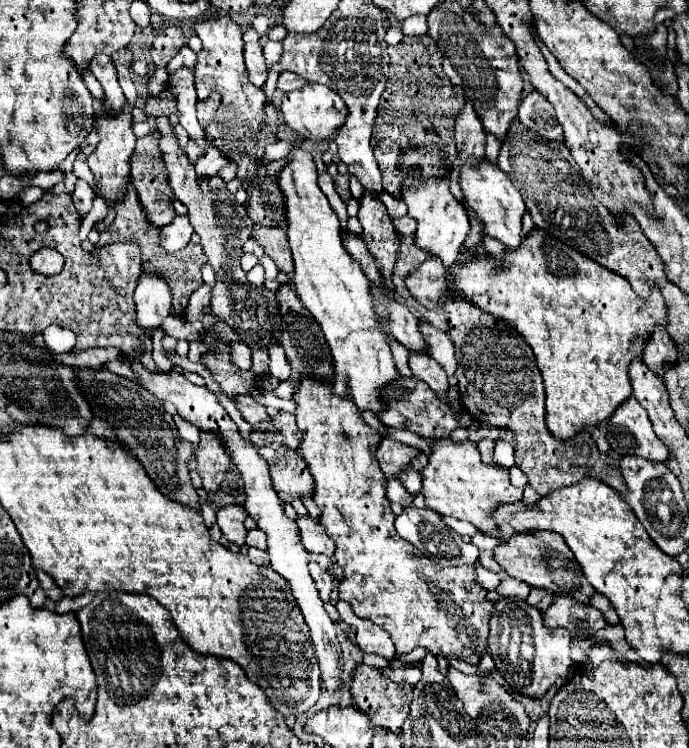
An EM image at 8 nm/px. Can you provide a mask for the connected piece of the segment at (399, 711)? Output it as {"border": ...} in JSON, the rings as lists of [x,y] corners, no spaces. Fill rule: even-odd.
{"border":[[[361,663],[356,667],[350,692],[352,692],[352,698],[354,698],[354,706],[360,708],[362,712],[370,714],[374,726],[382,726],[382,728],[388,728],[392,732],[398,732],[402,728],[402,722],[406,720],[408,708],[410,708],[410,702],[412,702],[412,686],[410,684],[392,682],[390,678],[380,676],[374,668],[364,666]]]}

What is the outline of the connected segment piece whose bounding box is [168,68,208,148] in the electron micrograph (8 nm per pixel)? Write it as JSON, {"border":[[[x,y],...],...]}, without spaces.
{"border":[[[180,68],[174,74],[170,74],[168,80],[170,92],[178,100],[178,120],[180,126],[188,132],[190,140],[194,140],[198,146],[206,148],[208,142],[204,138],[204,128],[196,120],[196,88],[194,88],[194,72],[190,68]]]}

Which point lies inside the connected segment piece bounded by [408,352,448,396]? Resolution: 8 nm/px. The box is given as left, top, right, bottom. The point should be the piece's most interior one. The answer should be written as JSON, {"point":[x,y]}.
{"point":[423,367]}

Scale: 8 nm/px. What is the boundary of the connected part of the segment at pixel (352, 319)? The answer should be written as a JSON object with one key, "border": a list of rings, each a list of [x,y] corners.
{"border":[[[292,148],[288,154],[288,164],[282,166],[278,172],[278,188],[284,198],[284,208],[286,208],[286,230],[288,230],[288,240],[292,248],[292,258],[294,258],[294,272],[290,282],[294,284],[300,300],[304,306],[308,306],[308,312],[320,322],[322,332],[332,348],[332,360],[338,376],[346,376],[346,384],[350,388],[350,396],[358,410],[372,410],[380,412],[382,408],[382,398],[380,398],[380,388],[394,380],[398,376],[394,358],[386,340],[386,332],[378,322],[378,316],[374,314],[372,298],[370,298],[370,282],[364,276],[362,268],[348,256],[346,248],[342,246],[340,238],[340,220],[336,212],[330,208],[328,198],[318,186],[318,170],[312,160],[312,154],[304,148]]]}

